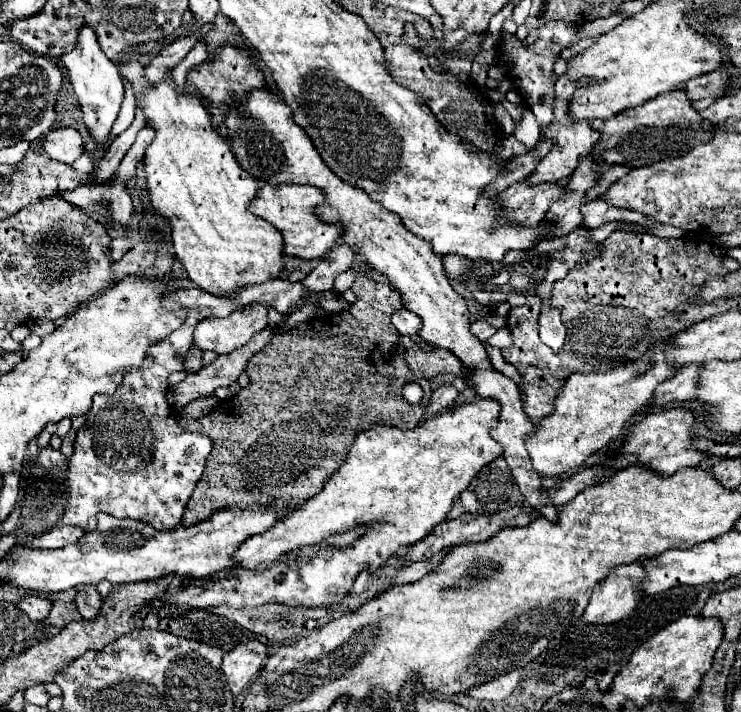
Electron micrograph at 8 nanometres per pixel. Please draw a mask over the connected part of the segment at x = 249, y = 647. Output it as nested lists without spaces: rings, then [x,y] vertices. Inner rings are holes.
[[[259,640],[239,644],[223,656],[223,674],[227,678],[231,694],[245,692],[251,680],[261,672],[267,660],[267,648]]]

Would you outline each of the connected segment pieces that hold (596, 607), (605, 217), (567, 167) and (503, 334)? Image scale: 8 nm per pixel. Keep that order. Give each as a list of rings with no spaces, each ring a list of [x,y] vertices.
[[[641,560],[615,568],[595,586],[583,622],[609,624],[627,618],[643,598],[643,592],[639,592],[639,580],[643,580]]]
[[[597,198],[591,200],[587,204],[583,204],[581,208],[583,212],[583,226],[587,228],[599,228],[607,222],[637,222],[637,224],[647,224],[647,226],[661,226],[659,222],[651,220],[651,216],[643,216],[641,212],[635,210],[623,210],[623,208],[615,208],[611,204],[605,204],[605,200]]]
[[[561,74],[559,80],[555,82],[555,118],[549,124],[549,128],[543,130],[545,138],[551,138],[555,142],[555,150],[551,150],[539,164],[537,170],[527,178],[531,184],[541,184],[541,182],[555,182],[561,180],[569,174],[573,174],[573,170],[577,168],[579,160],[583,156],[587,156],[587,152],[591,152],[591,148],[595,148],[595,144],[599,142],[599,132],[595,132],[595,128],[591,128],[589,120],[573,120],[569,114],[569,102],[571,96],[575,94],[575,90],[579,86],[587,84],[587,80],[569,80],[567,74]]]
[[[507,327],[501,328],[487,342],[499,349],[507,348],[513,343],[511,331]]]

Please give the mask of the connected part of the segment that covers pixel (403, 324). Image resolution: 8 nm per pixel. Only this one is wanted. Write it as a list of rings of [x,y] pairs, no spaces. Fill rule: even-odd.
[[[401,310],[401,312],[393,314],[391,322],[403,336],[417,336],[419,326],[421,326],[419,316],[415,316],[415,312],[411,312],[411,310]]]

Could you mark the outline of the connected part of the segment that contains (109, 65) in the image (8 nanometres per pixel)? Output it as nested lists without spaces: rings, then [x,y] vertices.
[[[87,24],[83,28],[79,28],[75,48],[69,54],[63,54],[61,62],[67,70],[67,76],[73,84],[77,98],[79,98],[79,104],[81,104],[81,110],[83,110],[83,122],[87,124],[87,128],[89,128],[91,136],[97,140],[97,144],[105,146],[107,136],[111,132],[111,126],[113,126],[113,122],[119,114],[121,100],[123,100],[123,82],[121,82],[117,66],[99,48],[95,30],[87,28]]]

